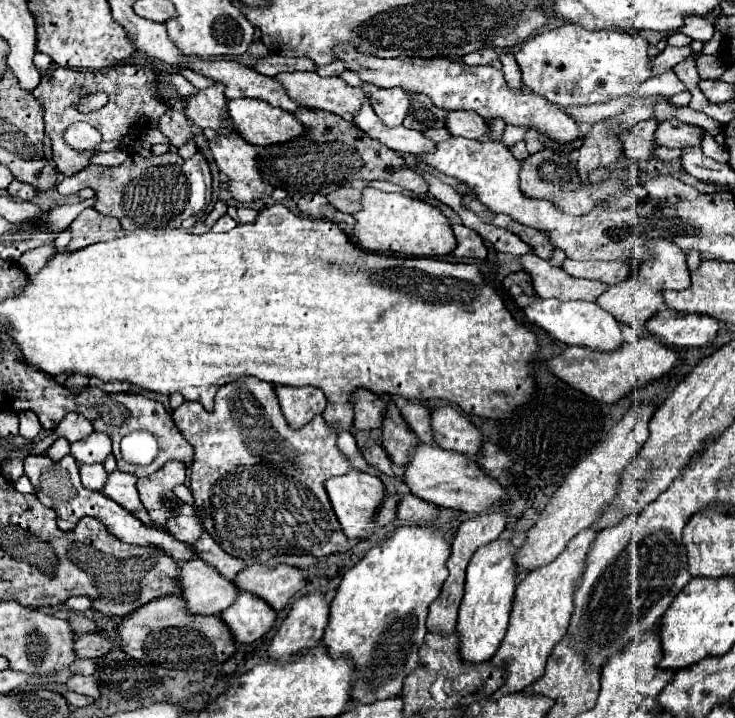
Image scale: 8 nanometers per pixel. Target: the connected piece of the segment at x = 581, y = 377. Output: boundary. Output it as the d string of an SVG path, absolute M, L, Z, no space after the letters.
M640 338L634 344L624 342L620 348L610 350L610 352L596 352L584 346L566 346L560 354L552 356L546 364L554 376L570 384L572 388L588 394L594 400L614 404L626 392L642 388L652 378L660 378L662 374L670 372L674 362L676 362L674 350L666 348L654 338Z

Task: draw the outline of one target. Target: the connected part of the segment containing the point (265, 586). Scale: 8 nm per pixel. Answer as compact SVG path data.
M252 564L240 570L232 580L240 592L252 592L262 598L276 612L286 606L286 602L306 584L302 572L288 564L262 566Z

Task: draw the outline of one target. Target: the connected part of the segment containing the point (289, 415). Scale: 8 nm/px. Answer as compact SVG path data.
M278 386L274 390L288 424L294 428L304 426L308 420L312 420L316 414L322 414L326 408L326 396L324 392L320 392L320 388Z

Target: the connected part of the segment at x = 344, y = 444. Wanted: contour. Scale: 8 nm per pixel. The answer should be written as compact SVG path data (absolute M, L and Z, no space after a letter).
M340 432L340 434L338 434L338 448L340 448L340 452L352 462L352 468L356 468L356 470L368 470L368 462L366 462L364 456L358 452L356 440L352 438L350 432Z

